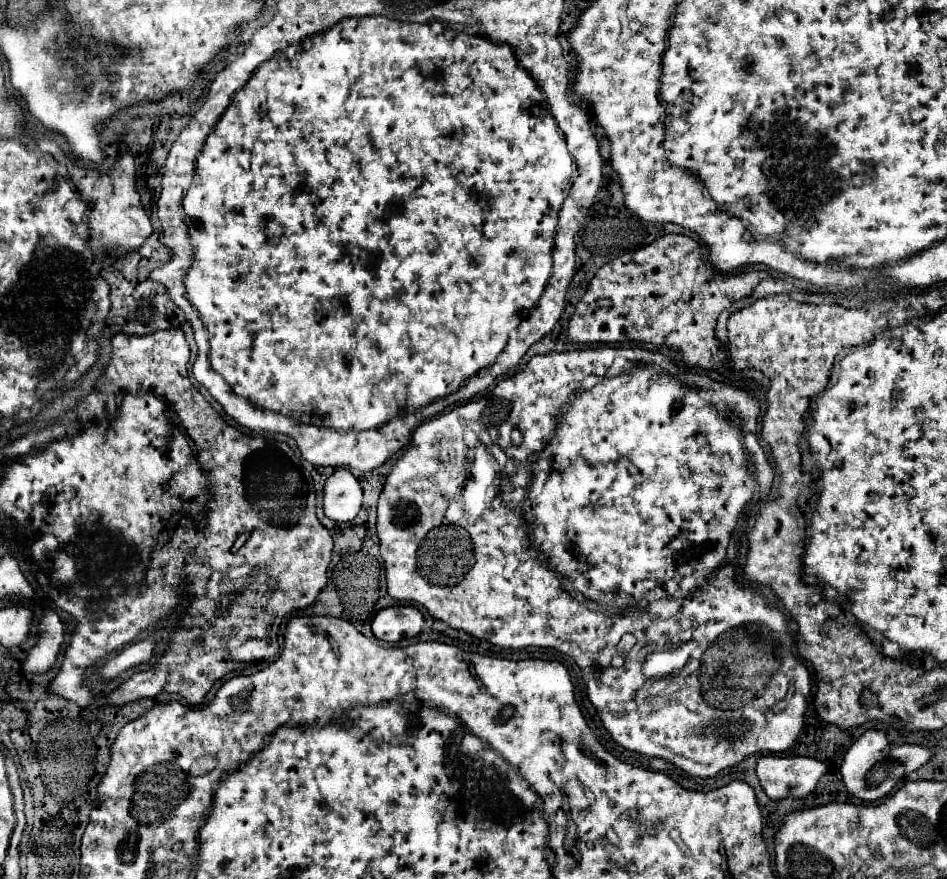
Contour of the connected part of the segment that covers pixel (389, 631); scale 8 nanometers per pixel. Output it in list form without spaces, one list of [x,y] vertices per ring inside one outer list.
[[[391,606],[381,612],[371,622],[375,638],[383,642],[399,642],[403,638],[413,638],[423,628],[423,614],[413,606]]]

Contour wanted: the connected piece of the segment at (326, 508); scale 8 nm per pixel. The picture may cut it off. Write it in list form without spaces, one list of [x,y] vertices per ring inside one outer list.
[[[335,470],[323,488],[323,512],[335,522],[349,522],[359,514],[361,486],[349,470]]]

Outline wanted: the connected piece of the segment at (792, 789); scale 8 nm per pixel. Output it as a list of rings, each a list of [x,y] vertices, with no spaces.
[[[761,756],[757,778],[771,800],[809,796],[825,772],[825,764],[805,756]]]

